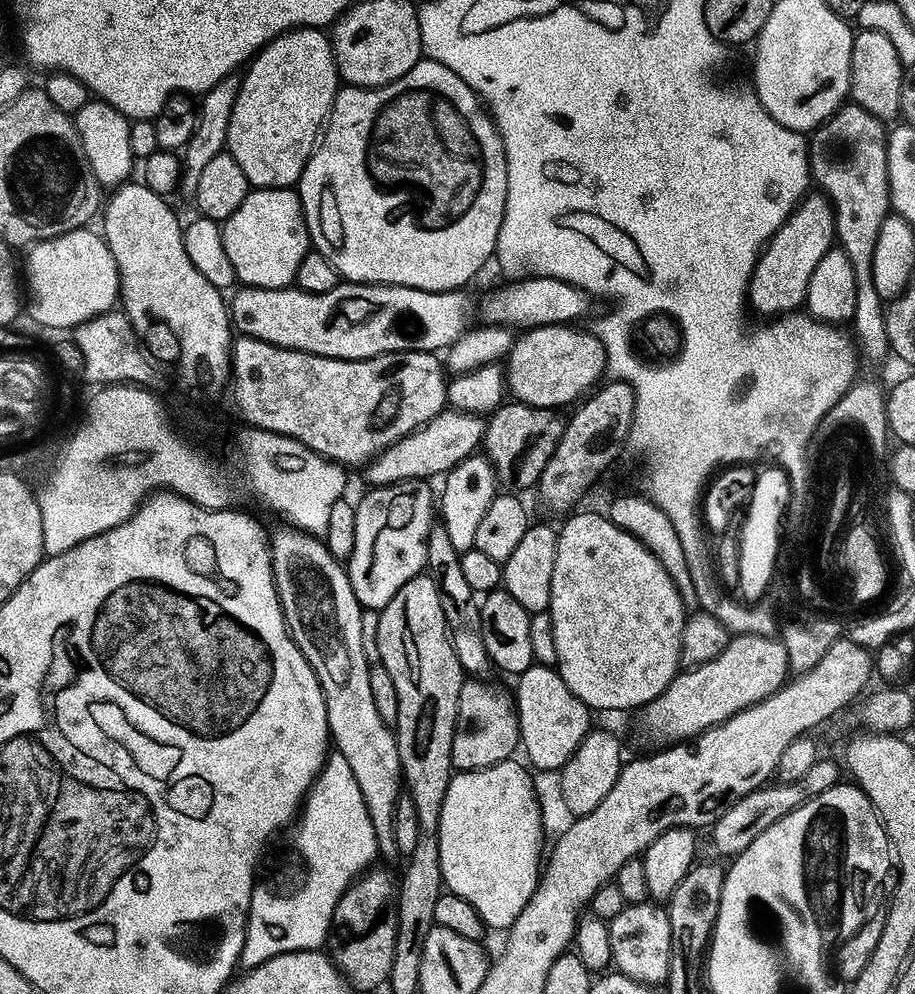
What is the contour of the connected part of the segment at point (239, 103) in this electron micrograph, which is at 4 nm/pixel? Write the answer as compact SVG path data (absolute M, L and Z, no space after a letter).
M301 26L291 29L265 44L247 68L248 73L243 73L240 92L232 107L226 151L236 159L238 166L242 166L242 174L246 174L253 189L292 188L304 173L304 167L317 147L318 137L342 84L340 73L336 70L331 39L319 28Z

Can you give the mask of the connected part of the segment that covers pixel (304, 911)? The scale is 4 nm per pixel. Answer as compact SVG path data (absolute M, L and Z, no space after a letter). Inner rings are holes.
M333 751L325 759L315 784L308 790L298 819L283 833L284 845L280 848L280 865L268 877L257 879L252 888L248 907L248 925L244 931L244 945L240 951L240 964L245 969L258 966L278 954L320 950L329 939L332 915L348 885L356 880L377 859L376 835L362 798L358 782L354 782L354 770L350 770L346 758Z

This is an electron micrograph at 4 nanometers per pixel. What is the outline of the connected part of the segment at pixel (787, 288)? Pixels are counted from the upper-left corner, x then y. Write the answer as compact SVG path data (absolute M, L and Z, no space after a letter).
M805 195L793 208L784 225L767 241L752 269L746 295L752 299L752 304L758 311L768 315L765 317L791 313L788 312L791 308L796 308L799 304L801 307L807 301L810 274L814 274L814 266L818 266L818 262L822 262L825 254L834 247L836 211L827 196L812 195Z

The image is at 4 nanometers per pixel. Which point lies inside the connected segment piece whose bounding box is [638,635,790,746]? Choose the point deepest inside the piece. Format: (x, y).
(751, 668)

